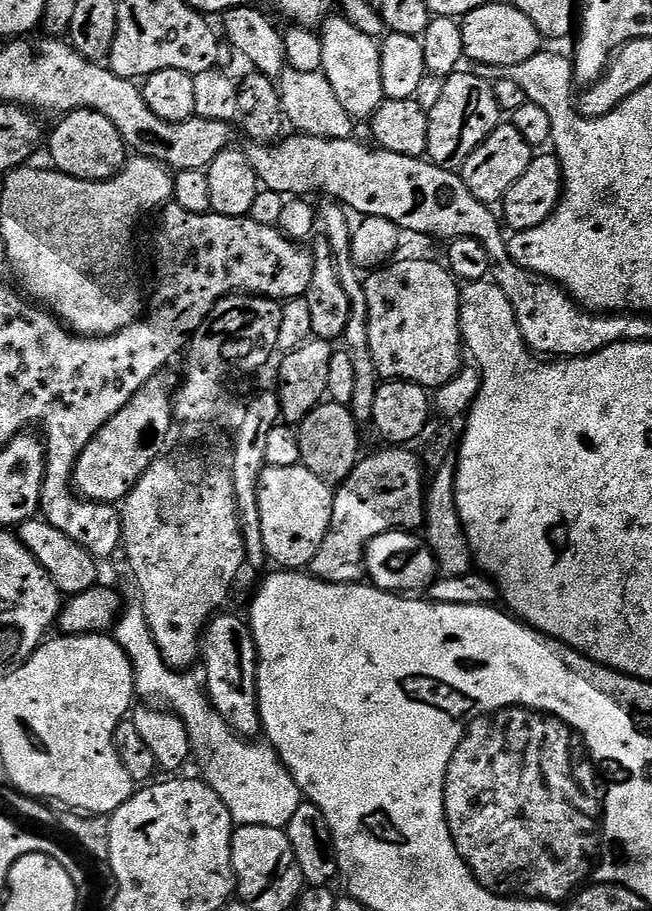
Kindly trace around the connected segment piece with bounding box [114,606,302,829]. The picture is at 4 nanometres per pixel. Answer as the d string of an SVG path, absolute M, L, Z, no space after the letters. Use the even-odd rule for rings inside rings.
M125 607L114 625L114 639L130 658L136 675L136 695L141 701L163 706L180 717L192 739L195 759L204 767L203 779L222 798L226 810L230 810L233 821L243 826L270 826L287 829L294 810L302 802L300 787L288 773L276 751L267 743L253 742L236 735L236 731L221 718L218 710L208 699L201 681L183 671L170 668L164 663L162 654L150 634L143 607Z

